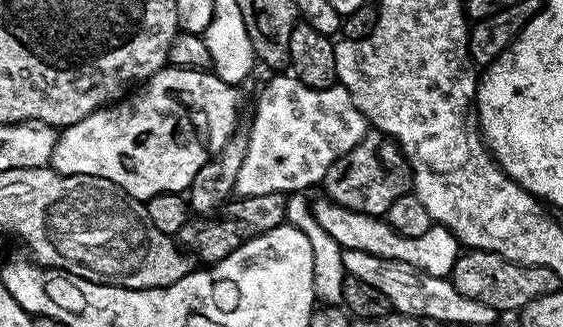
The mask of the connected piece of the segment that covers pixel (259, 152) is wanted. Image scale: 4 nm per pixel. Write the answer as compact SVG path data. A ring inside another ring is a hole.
M275 74L263 88L259 101L255 104L255 117L251 120L247 138L245 162L241 162L241 171L237 174L235 196L253 196L284 192L292 194L311 190L311 187L322 185L329 166L337 157L345 155L357 142L361 142L369 131L367 120L357 110L349 90L342 86L317 90L305 86L293 74Z

